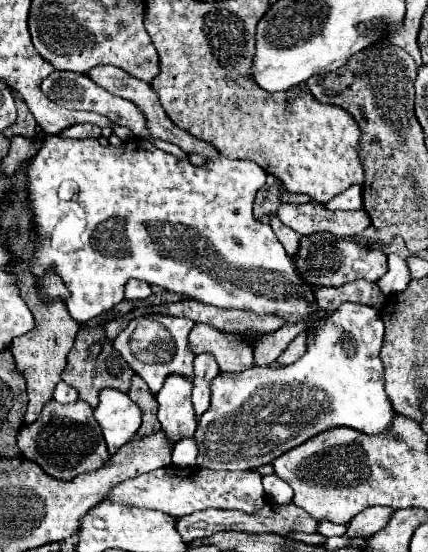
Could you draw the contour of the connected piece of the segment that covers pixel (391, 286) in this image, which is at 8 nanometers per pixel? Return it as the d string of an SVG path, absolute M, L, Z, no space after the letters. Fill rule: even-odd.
M391 253L389 255L389 271L385 273L385 277L381 277L379 281L379 289L389 297L393 293L401 293L405 291L405 287L409 285L409 271L407 271L407 265L405 261Z

